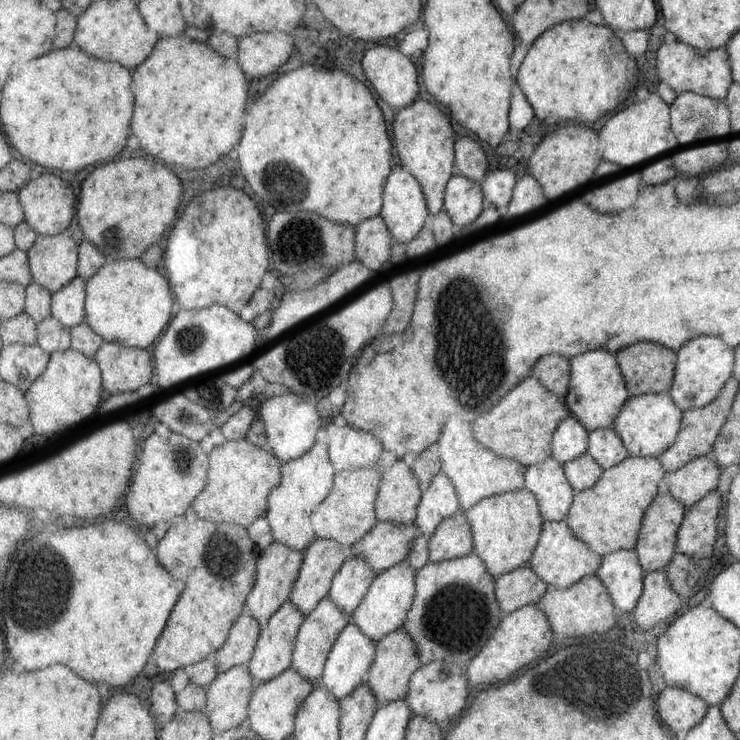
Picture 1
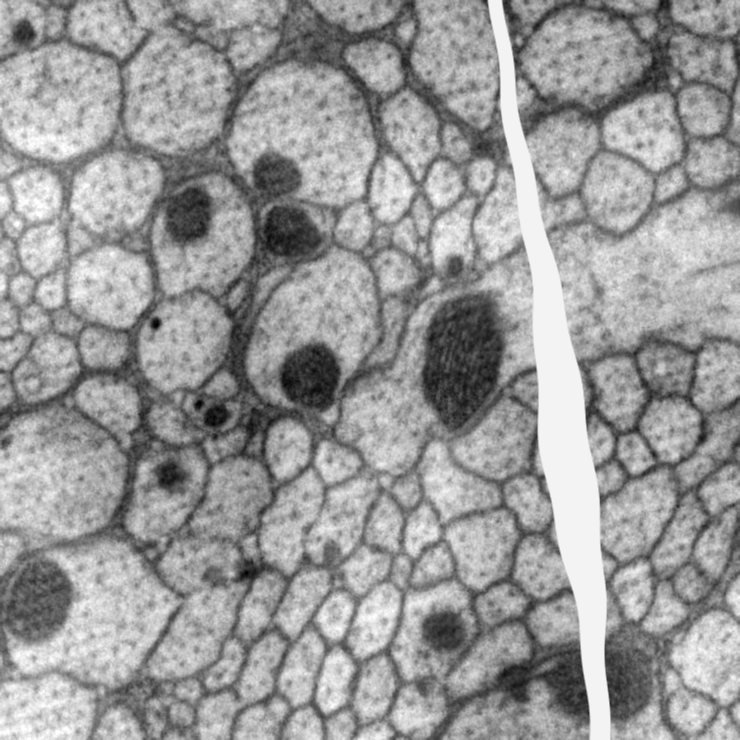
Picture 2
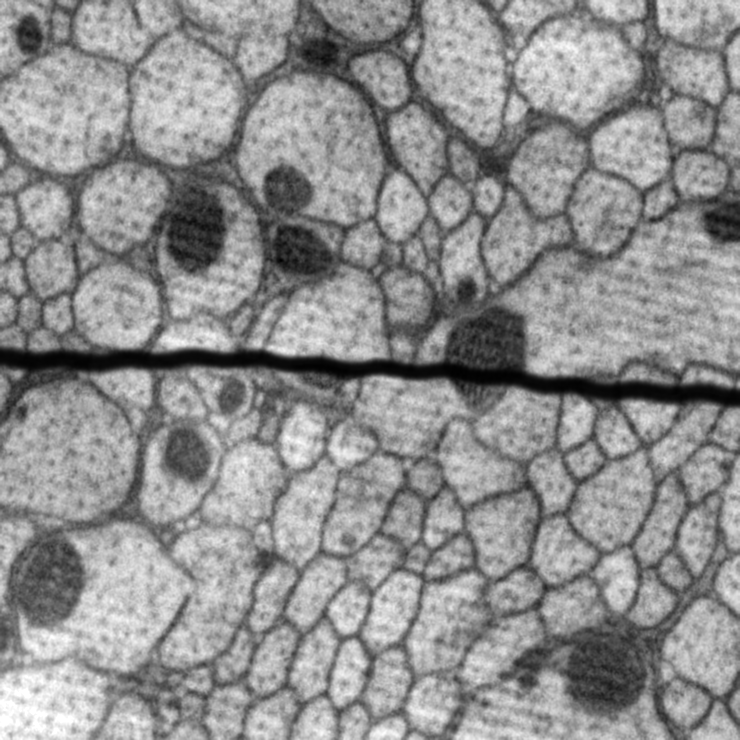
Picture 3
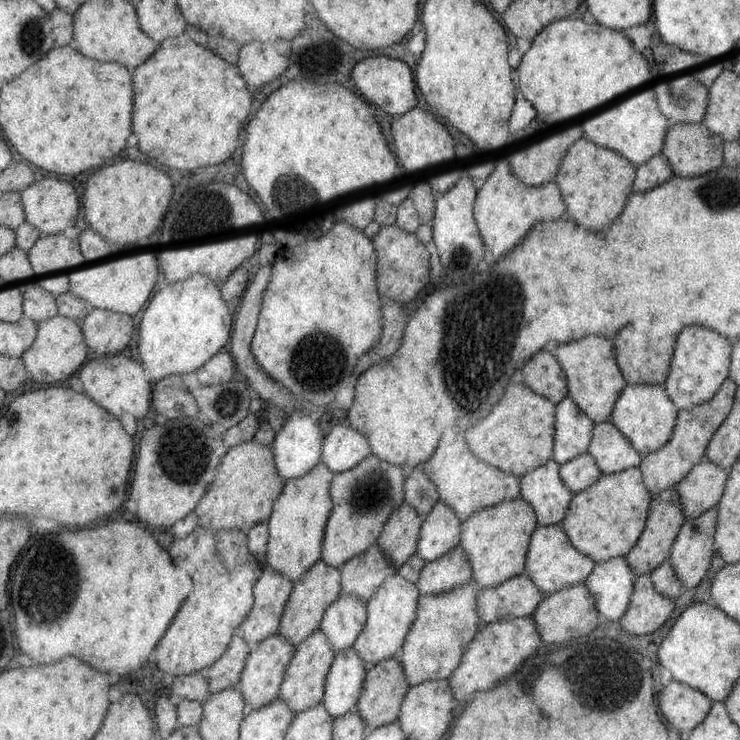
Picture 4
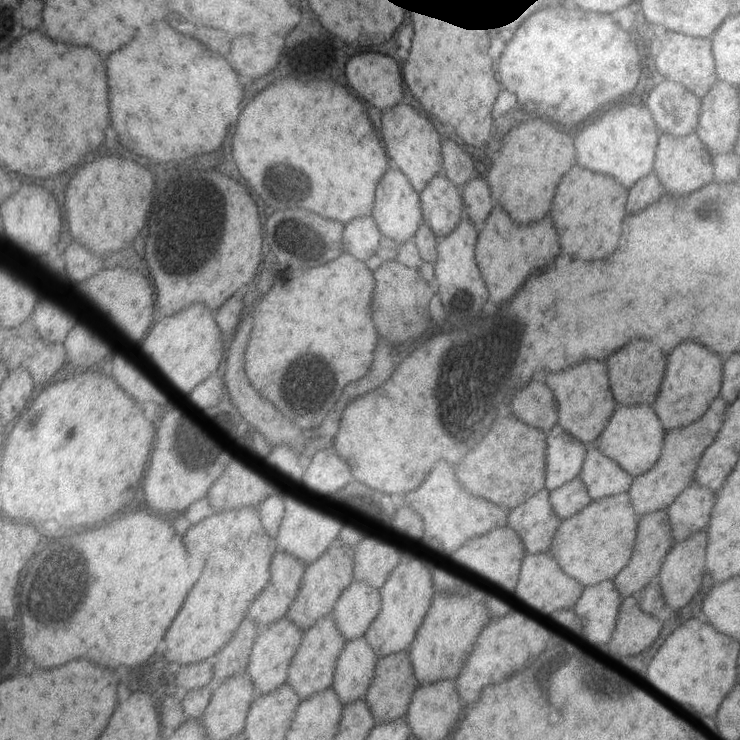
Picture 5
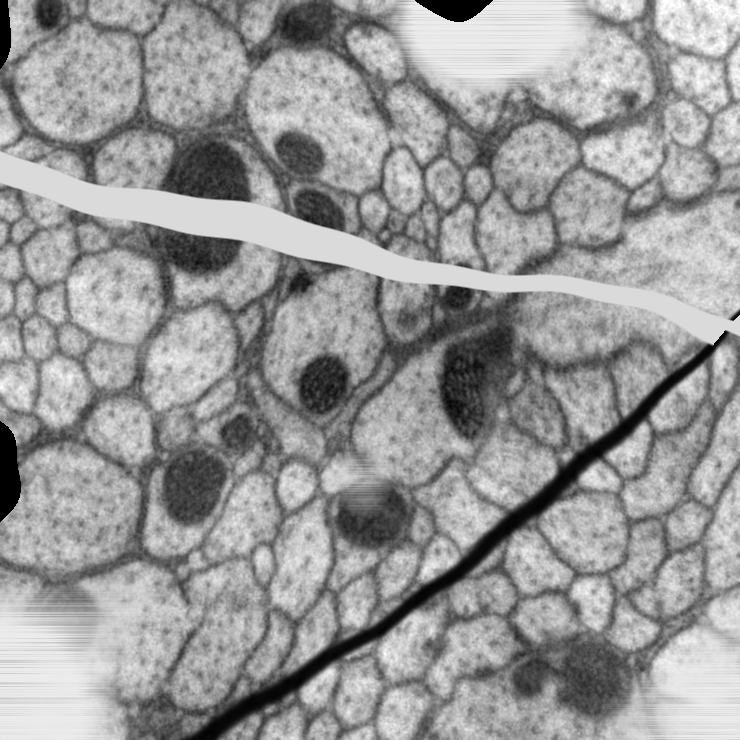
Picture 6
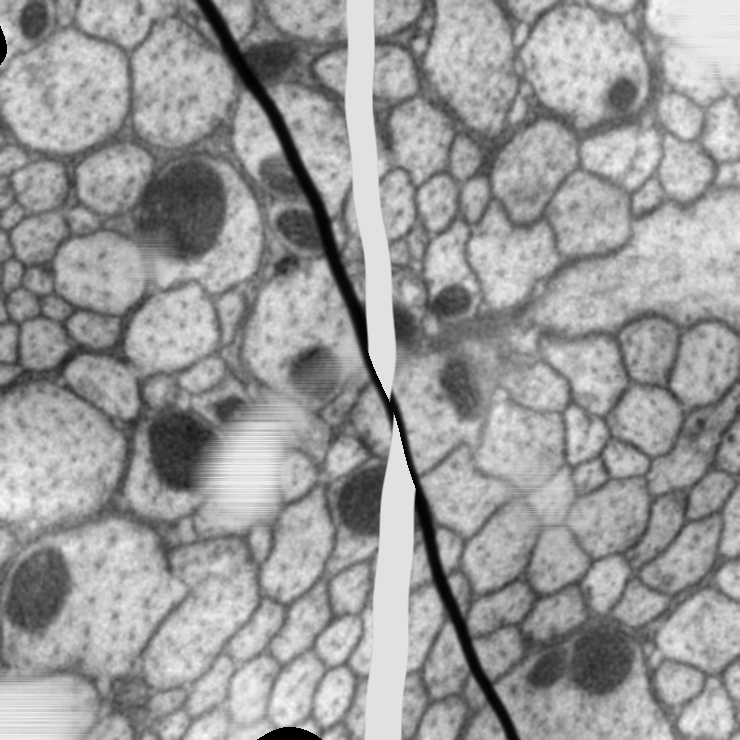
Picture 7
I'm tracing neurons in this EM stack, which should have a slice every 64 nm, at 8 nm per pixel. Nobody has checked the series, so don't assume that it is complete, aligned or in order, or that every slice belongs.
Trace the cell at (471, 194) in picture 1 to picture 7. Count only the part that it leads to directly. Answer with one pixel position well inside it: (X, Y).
(439, 203)

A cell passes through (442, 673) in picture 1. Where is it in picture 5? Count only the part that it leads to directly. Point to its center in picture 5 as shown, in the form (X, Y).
(434, 713)

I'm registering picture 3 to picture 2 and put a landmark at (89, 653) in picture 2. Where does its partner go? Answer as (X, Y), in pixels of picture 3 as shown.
(100, 641)

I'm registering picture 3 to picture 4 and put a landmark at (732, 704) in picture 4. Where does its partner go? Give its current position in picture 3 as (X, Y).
(734, 700)

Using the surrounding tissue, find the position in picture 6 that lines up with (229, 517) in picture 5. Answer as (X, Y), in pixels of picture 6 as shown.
(224, 569)

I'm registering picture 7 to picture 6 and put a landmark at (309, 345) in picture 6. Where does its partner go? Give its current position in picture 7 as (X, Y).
(301, 331)

